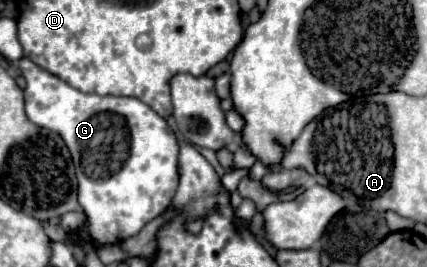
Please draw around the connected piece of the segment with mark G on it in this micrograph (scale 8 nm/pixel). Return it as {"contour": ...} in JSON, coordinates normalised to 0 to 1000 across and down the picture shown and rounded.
{"contour":[[[47,225],[52,285],[61,292],[61,434],[112,487],[145,502],[178,629],[183,667],[183,757],[206,809],[206,876],[225,914],[281,914],[286,899],[323,876],[351,824],[370,816],[403,757],[417,704],[417,517],[389,449],[351,397],[323,367],[286,360],[230,360],[201,352],[164,315],[145,307],[136,285],[112,277],[108,262],[80,247],[75,225]]]}

